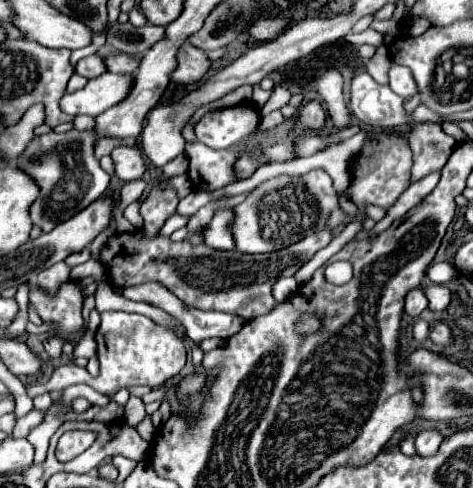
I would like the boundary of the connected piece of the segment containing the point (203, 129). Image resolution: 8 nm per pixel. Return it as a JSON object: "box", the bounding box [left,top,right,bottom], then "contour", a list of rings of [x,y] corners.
{"box":[196,103,260,149],"contour":[[[250,103],[216,109],[196,123],[196,137],[212,149],[228,149],[260,123],[258,111]]]}

